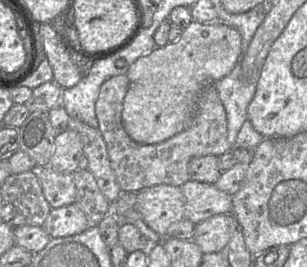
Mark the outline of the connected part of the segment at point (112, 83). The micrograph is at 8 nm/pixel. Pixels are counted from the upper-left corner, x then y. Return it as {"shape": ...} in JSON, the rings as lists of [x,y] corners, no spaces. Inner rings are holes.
{"shape":[[[126,74],[111,77],[101,85],[96,101],[98,128],[107,145],[110,164],[122,192],[138,192],[161,184],[181,187],[190,180],[188,164],[191,159],[206,155],[221,156],[231,150],[226,111],[213,83],[203,83],[198,87],[195,110],[188,127],[157,144],[139,144],[125,131],[122,111],[128,86],[129,79]]]}

